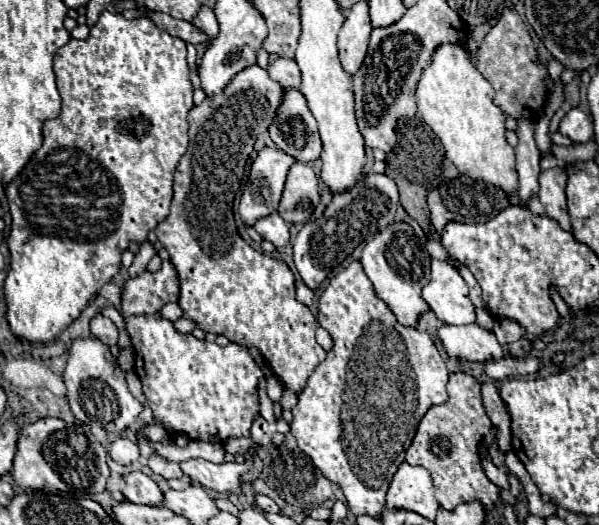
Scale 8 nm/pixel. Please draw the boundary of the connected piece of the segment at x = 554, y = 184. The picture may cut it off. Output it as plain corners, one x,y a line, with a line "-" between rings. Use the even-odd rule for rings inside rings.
550,168
540,174
540,192
538,198
546,208
548,218
556,220
564,230
570,230
570,216
566,210
564,184
568,176
564,168

